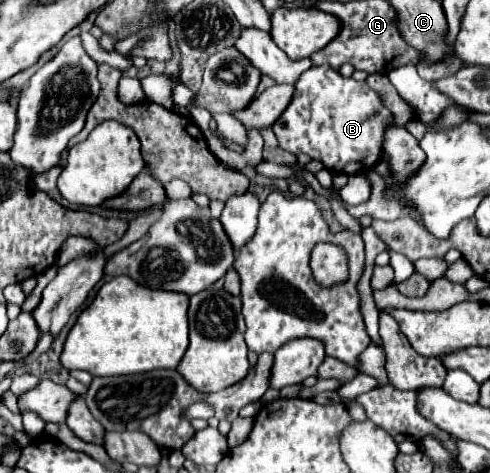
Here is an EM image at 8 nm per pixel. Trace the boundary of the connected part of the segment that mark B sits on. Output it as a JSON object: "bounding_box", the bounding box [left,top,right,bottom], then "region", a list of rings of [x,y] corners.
{"bounding_box":[272,65,392,175],"region":[[[322,65],[322,67],[310,67],[304,71],[296,85],[294,85],[294,97],[286,111],[280,115],[280,119],[272,125],[278,145],[284,151],[290,151],[294,155],[306,153],[312,159],[324,163],[328,171],[334,169],[334,173],[354,175],[360,171],[370,171],[374,163],[382,157],[382,141],[384,141],[384,129],[392,123],[392,113],[382,105],[382,99],[376,91],[372,91],[364,81],[344,79],[338,71]]]}

